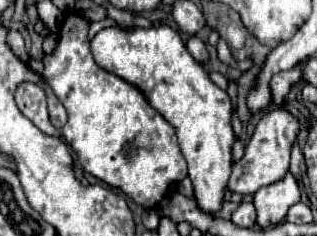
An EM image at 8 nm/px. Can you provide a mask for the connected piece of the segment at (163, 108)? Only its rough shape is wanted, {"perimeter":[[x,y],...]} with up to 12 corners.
{"perimeter":[[162,24],[108,26],[100,68],[174,126],[198,208],[232,172],[230,96]]}

